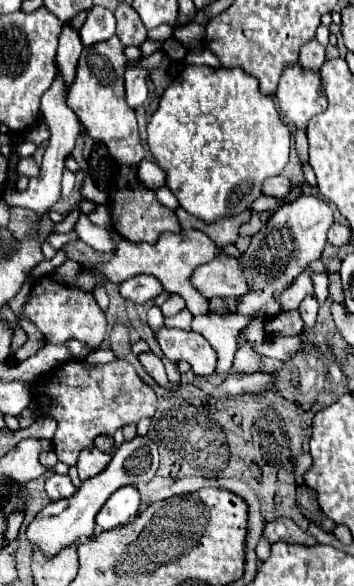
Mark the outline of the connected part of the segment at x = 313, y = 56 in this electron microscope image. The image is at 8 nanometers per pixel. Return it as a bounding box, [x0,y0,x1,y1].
[299,40,325,72]

